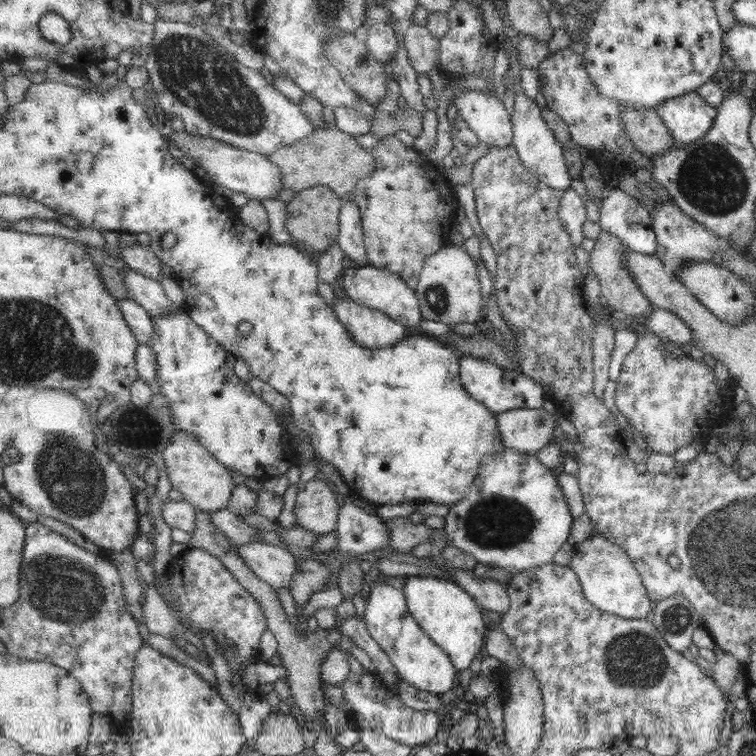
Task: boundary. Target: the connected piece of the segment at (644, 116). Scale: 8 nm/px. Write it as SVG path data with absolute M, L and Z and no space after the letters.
M625 108L621 118L629 138L645 158L660 156L673 147L671 132L655 110Z

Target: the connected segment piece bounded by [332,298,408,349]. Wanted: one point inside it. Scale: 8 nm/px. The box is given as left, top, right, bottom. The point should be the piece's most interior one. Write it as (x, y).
(372, 328)

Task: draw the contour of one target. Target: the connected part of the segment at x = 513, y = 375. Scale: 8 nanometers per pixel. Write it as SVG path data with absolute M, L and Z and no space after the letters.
M465 355L460 359L460 377L461 384L468 394L485 403L485 406L496 414L513 409L543 408L548 395L535 379L525 376L519 370L509 370L497 363L487 362L471 355Z

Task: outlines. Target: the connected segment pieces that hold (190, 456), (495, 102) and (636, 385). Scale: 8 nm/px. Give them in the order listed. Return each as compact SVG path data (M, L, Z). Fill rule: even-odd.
M176 432L171 444L162 450L167 476L172 486L180 490L183 496L199 510L213 513L227 509L234 489L233 476L225 463L219 462L208 447L203 446L199 439L187 432Z
M480 90L459 91L452 104L457 108L458 117L463 117L465 122L472 127L480 142L487 145L507 148L513 145L514 127L512 114L507 112L505 104L496 95Z
M639 331L636 338L636 345L632 351L626 354L622 363L621 373L614 383L615 404L630 427L641 432L646 446L652 452L659 452L673 457L675 451L682 446L693 443L695 438L702 436L705 441L712 433L716 424L725 426L731 420L731 413L734 410L732 402L732 385L717 386L713 377L713 371L702 360L691 360L691 357L684 354L680 357L673 357L663 347L661 338L649 331Z

